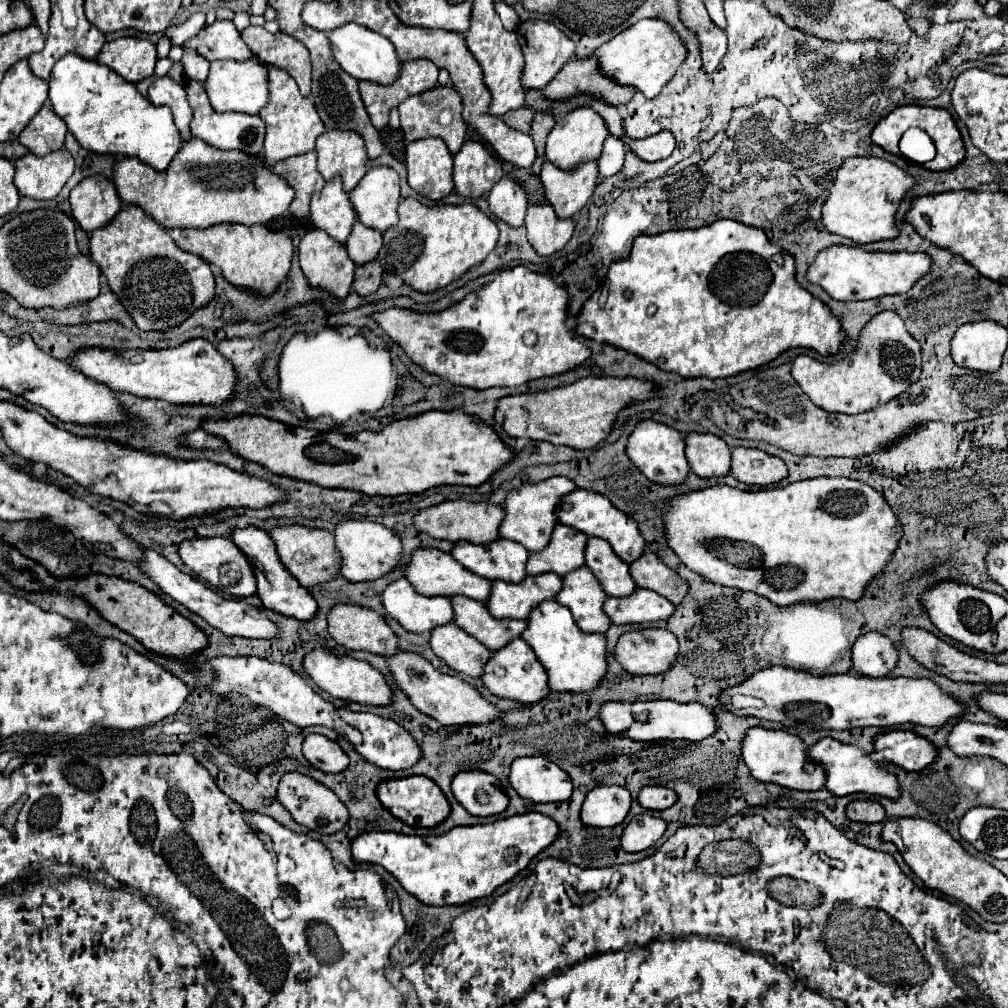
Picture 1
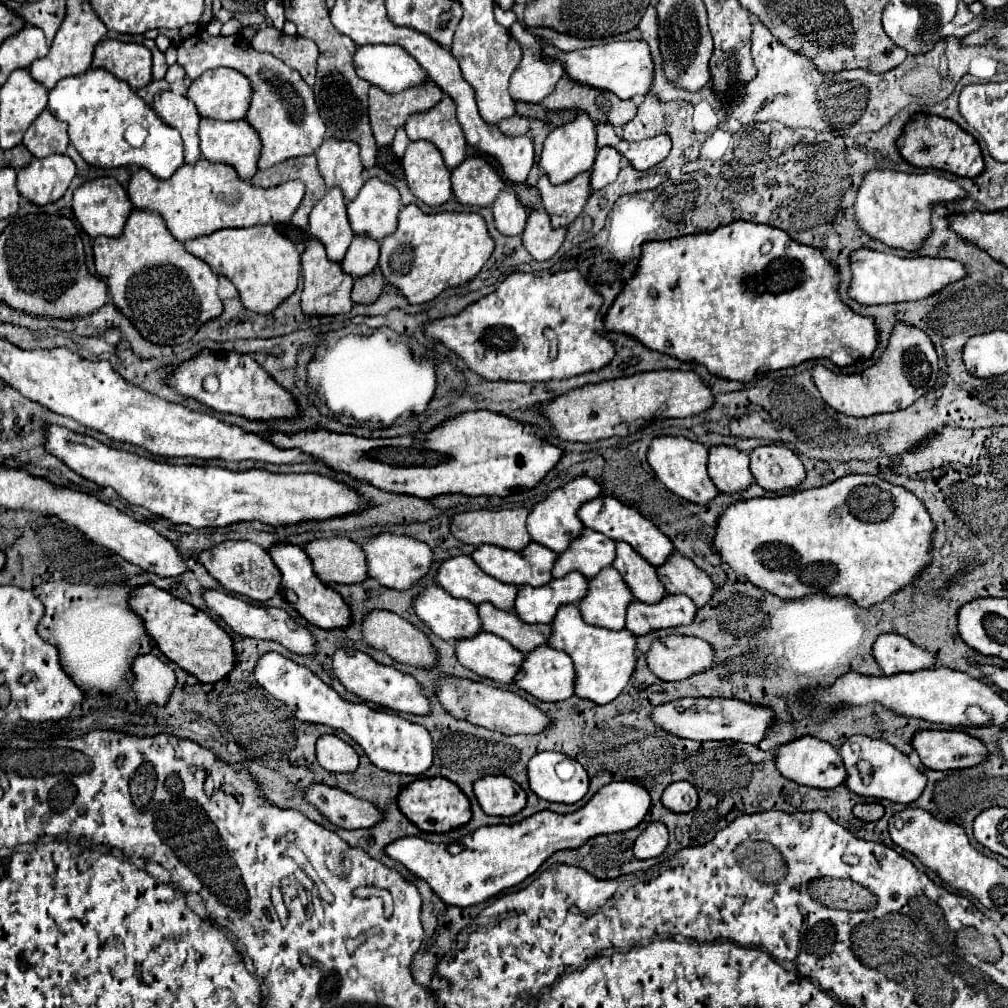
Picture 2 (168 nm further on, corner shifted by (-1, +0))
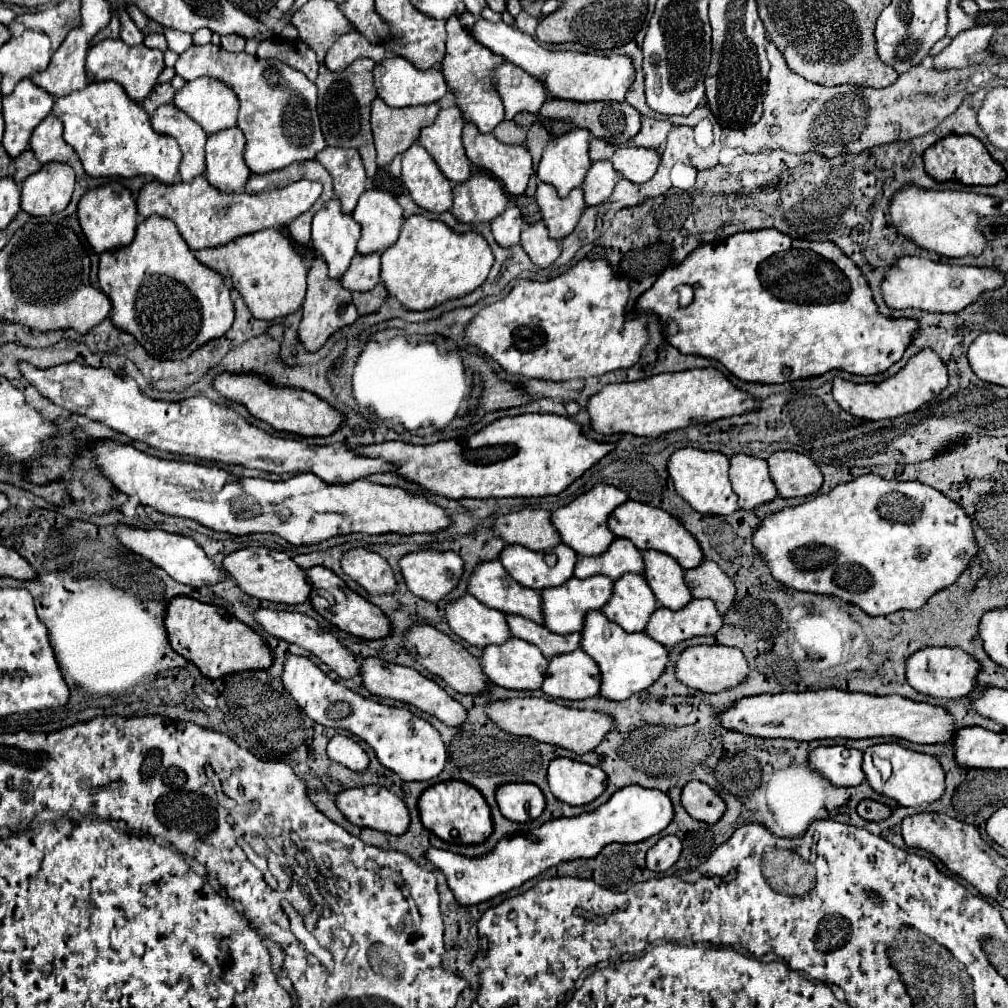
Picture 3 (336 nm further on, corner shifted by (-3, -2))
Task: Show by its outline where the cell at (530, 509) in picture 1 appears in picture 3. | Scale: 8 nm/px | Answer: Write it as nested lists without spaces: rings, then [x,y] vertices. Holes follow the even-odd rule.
[[[596,484],[592,490],[580,494],[576,500],[572,500],[568,506],[554,510],[550,522],[552,522],[554,530],[558,532],[562,544],[570,546],[578,556],[598,556],[614,540],[614,534],[606,526],[608,514],[626,500],[628,500],[626,492],[622,492],[614,486],[608,486],[608,484]]]

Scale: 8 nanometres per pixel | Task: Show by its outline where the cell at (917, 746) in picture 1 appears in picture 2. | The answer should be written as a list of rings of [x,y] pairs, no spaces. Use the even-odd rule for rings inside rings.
[[[962,730],[916,732],[912,740],[922,764],[932,770],[962,770],[982,764],[992,754],[986,744]]]

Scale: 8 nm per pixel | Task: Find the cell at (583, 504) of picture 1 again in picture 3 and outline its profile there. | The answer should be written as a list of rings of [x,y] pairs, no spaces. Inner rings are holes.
[[[628,500],[628,502],[620,504],[610,514],[608,526],[610,526],[610,532],[612,534],[622,536],[622,538],[628,538],[630,542],[634,542],[634,546],[638,546],[638,550],[652,548],[652,550],[664,552],[664,554],[672,556],[686,570],[692,568],[692,566],[698,566],[704,560],[698,542],[694,542],[694,536],[692,534],[686,534],[686,530],[682,530],[682,524],[678,520],[670,518],[670,514],[666,514],[660,508],[652,508],[648,504]]]

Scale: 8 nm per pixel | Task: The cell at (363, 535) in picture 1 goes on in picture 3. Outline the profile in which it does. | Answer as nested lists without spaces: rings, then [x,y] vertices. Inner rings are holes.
[[[450,550],[410,552],[398,560],[398,566],[408,590],[428,602],[442,600],[462,574],[462,558]]]

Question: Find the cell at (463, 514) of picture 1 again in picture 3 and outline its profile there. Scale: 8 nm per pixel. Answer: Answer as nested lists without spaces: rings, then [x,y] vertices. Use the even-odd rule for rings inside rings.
[[[520,510],[506,516],[498,516],[492,524],[496,538],[506,544],[520,544],[534,552],[546,552],[558,546],[558,534],[550,526],[548,510]]]

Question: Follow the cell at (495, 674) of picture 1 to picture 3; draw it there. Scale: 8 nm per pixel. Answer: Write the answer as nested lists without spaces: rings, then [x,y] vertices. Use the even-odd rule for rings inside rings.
[[[582,650],[558,654],[548,660],[542,692],[550,698],[584,700],[598,694],[598,666]]]

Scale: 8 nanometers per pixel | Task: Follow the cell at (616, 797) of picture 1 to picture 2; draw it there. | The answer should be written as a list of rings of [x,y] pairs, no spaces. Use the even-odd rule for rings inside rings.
[[[610,782],[602,786],[580,810],[572,814],[556,814],[542,810],[514,826],[484,826],[462,838],[462,850],[450,854],[446,844],[432,844],[416,836],[400,838],[386,846],[386,854],[402,862],[412,874],[426,880],[432,890],[450,906],[480,904],[504,888],[516,886],[534,874],[554,852],[580,848],[600,834],[616,834],[636,828],[650,812],[650,794],[636,782]]]

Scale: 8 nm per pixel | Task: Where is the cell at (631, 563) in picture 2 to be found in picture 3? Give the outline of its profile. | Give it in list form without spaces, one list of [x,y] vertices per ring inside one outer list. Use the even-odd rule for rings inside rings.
[[[642,550],[642,560],[644,560],[642,576],[646,578],[660,606],[680,610],[692,600],[690,590],[682,578],[684,570],[674,558],[658,550]]]

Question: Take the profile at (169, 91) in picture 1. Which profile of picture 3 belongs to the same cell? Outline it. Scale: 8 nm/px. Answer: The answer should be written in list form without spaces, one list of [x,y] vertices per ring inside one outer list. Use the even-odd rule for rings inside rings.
[[[162,104],[152,116],[152,128],[178,140],[182,150],[180,178],[184,182],[190,182],[192,178],[204,174],[204,144],[208,136],[192,118],[188,118],[174,104]]]

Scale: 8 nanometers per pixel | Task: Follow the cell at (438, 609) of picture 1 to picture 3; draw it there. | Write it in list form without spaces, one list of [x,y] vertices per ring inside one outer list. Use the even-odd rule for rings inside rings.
[[[470,594],[448,602],[444,608],[444,616],[450,630],[470,646],[484,648],[490,644],[502,644],[510,638],[504,612],[486,608]]]

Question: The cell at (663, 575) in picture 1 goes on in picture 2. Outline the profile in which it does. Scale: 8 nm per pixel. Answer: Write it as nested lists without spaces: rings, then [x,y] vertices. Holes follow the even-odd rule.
[[[680,554],[672,556],[668,564],[658,566],[658,574],[668,594],[686,594],[694,600],[698,608],[706,606],[716,592],[712,578],[704,570],[696,568],[692,560]]]

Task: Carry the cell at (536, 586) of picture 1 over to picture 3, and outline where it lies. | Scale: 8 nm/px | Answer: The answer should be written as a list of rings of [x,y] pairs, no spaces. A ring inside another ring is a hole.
[[[590,576],[584,580],[570,578],[570,582],[564,582],[562,586],[542,590],[544,626],[556,634],[570,634],[582,630],[582,616],[586,614],[586,610],[600,610],[610,598],[610,590],[612,590],[612,580],[606,576]]]

